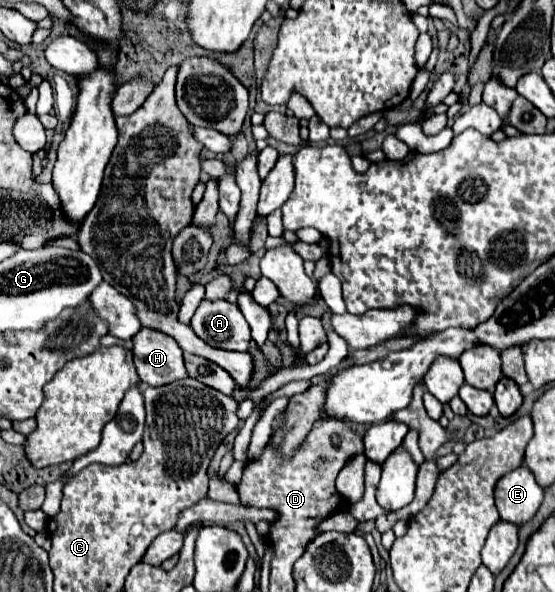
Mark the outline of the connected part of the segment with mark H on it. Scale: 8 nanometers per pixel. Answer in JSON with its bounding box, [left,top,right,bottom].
[133,327,187,387]

